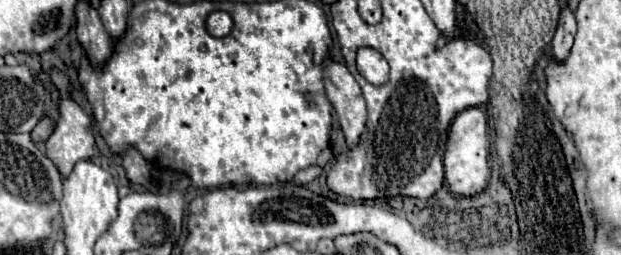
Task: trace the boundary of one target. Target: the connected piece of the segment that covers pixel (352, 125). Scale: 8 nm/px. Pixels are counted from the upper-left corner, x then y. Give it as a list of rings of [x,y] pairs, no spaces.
[[[327,61],[325,65],[325,89],[327,97],[333,103],[341,131],[347,141],[347,149],[355,149],[359,145],[359,137],[365,131],[365,99],[361,87],[349,73],[349,69],[341,63]]]

